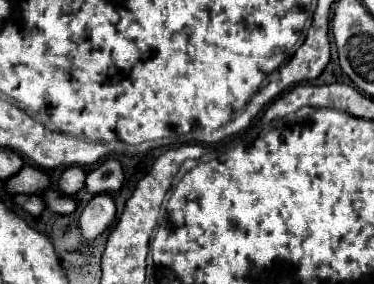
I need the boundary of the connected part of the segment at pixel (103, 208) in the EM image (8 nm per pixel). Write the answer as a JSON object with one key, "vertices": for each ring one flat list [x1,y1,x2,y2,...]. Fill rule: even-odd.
{"vertices":[[101,193,101,195,95,195,83,209,83,213,79,217,79,227,85,235,85,239,91,241,91,239,99,237,113,221,115,221,113,195]]}

